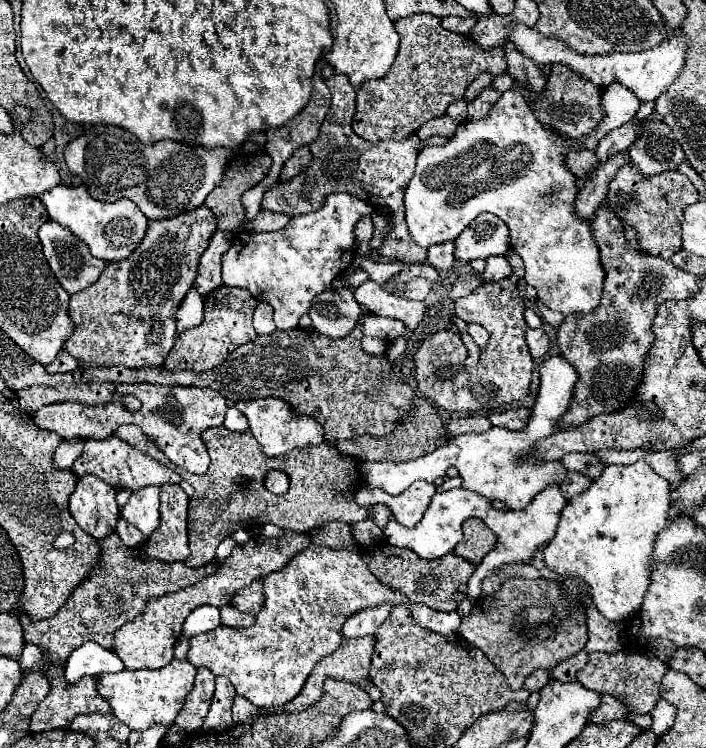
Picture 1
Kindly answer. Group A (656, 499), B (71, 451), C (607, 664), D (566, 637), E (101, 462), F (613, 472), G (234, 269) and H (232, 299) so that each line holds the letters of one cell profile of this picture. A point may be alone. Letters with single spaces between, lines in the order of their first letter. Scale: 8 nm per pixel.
A F
B
C
D
E
G
H

